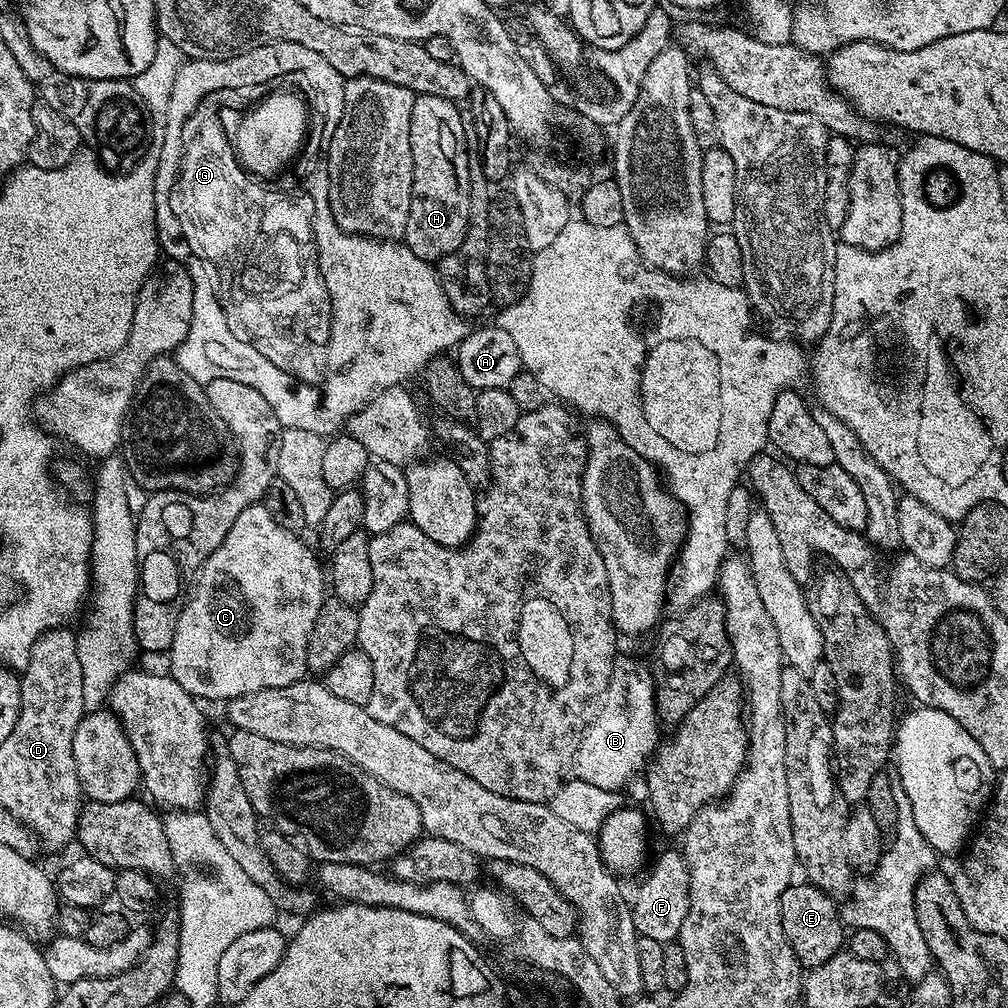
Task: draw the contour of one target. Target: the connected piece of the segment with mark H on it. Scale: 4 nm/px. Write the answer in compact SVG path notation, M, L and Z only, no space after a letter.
M417 96L414 110L410 114L410 150L414 158L414 178L412 179L412 201L406 222L403 243L407 244L418 258L429 262L439 262L446 254L454 254L466 238L468 219L472 213L472 191L470 190L470 166L468 146L470 141L462 130L461 109L453 101L441 96Z

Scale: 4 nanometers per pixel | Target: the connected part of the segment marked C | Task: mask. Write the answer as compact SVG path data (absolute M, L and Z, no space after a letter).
M257 502L246 510L242 510L242 514L238 514L238 518L234 518L234 526L230 526L230 534L226 534L226 538L222 538L222 546L218 546L218 550L214 550L214 554L210 554L210 558L206 558L206 562L201 566L199 572L195 573L196 585L193 586L192 593L187 593L184 608L180 611L180 617L174 630L172 646L166 653L166 659L168 659L169 666L172 667L169 668L170 674L176 679L178 686L182 686L182 690L195 696L197 701L221 700L221 702L227 702L260 690L285 688L305 679L308 672L308 663L306 662L308 639L318 622L318 614L326 599L326 593L324 593L324 588L326 592L326 572L325 569L324 572L320 569L319 558L299 540L300 538L297 533L278 526L274 518L271 517L266 504Z

